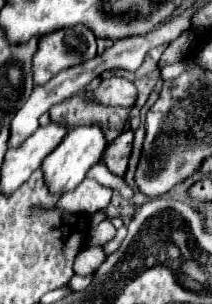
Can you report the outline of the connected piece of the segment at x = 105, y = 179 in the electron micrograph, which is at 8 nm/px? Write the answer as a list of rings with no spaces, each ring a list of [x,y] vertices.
[[[94,164],[94,168],[90,168],[88,176],[94,178],[94,180],[98,180],[98,182],[104,184],[104,186],[116,188],[124,198],[130,199],[134,195],[134,190],[125,184],[124,178],[114,176],[114,174],[112,174],[106,166],[102,166],[102,164]]]

